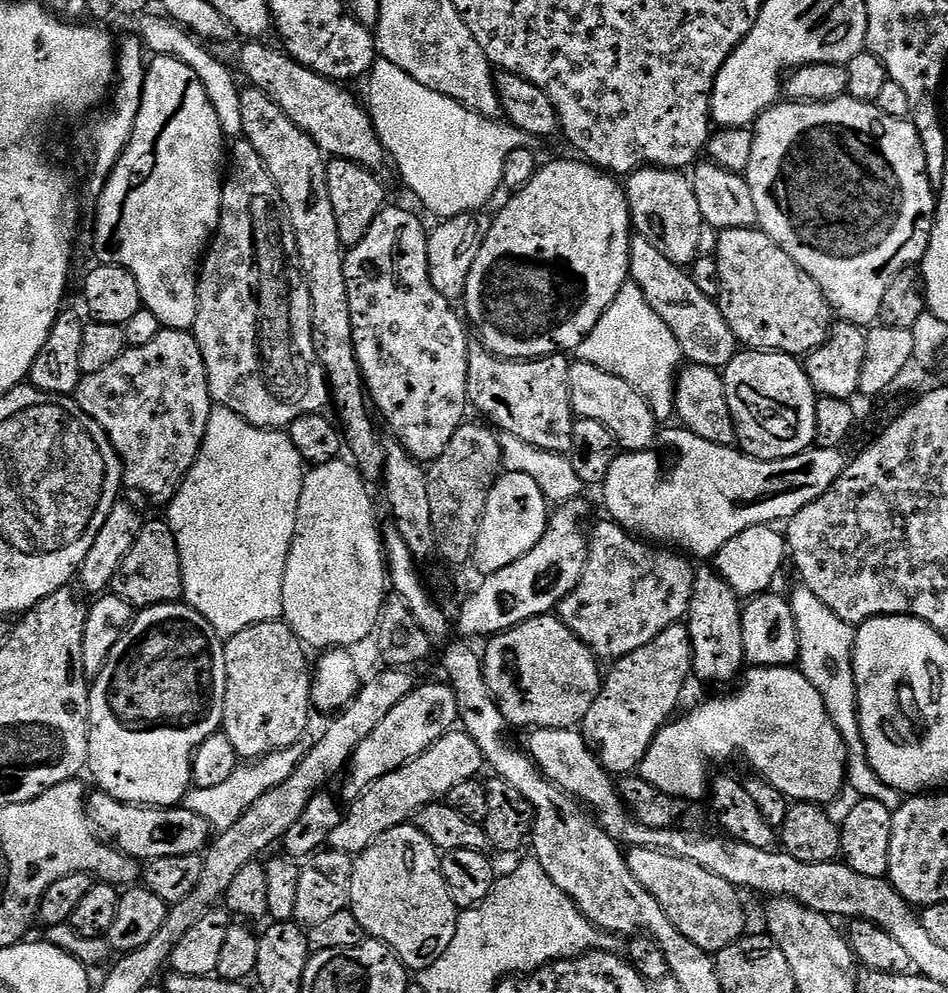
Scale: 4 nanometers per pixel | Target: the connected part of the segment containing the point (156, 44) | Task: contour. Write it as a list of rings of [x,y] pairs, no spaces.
[[[163,14],[143,16],[139,17],[141,20],[138,36],[145,49],[152,56],[173,56],[178,58],[178,62],[186,62],[186,66],[190,66],[190,70],[194,70],[194,74],[198,74],[202,86],[206,86],[206,94],[214,106],[214,114],[218,114],[218,122],[222,126],[225,137],[243,137],[242,98],[240,97],[242,88],[241,85],[236,85],[237,77],[234,75],[233,69],[225,61],[219,60],[215,51],[208,49],[207,52],[204,49],[207,47],[197,37],[193,36],[187,28],[183,28],[180,24],[175,24],[167,16]]]

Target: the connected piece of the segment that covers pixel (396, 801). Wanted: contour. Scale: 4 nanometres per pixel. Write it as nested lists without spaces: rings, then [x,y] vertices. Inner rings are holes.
[[[453,730],[438,738],[418,758],[406,762],[398,770],[378,778],[361,796],[347,805],[342,822],[334,826],[328,844],[333,852],[359,854],[364,852],[386,830],[394,830],[399,824],[409,823],[422,806],[443,801],[458,786],[458,782],[477,779],[480,768],[485,767],[480,748],[463,730]]]

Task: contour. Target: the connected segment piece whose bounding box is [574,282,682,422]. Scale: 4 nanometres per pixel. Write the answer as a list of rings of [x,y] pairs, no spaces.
[[[629,282],[622,286],[622,290],[618,290],[616,301],[602,314],[588,337],[575,348],[574,356],[577,361],[593,364],[622,378],[622,382],[630,382],[630,386],[634,386],[634,390],[638,390],[638,394],[646,398],[657,421],[668,422],[664,420],[673,419],[676,410],[676,377],[682,364],[682,353],[670,326],[666,326],[666,322],[662,322],[662,318],[654,314],[654,310],[646,302],[646,294],[642,294],[637,284]]]

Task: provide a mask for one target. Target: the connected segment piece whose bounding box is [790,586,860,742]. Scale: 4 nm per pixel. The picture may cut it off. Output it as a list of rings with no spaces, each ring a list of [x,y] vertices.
[[[796,586],[790,595],[792,613],[800,635],[799,671],[812,685],[818,694],[822,694],[822,702],[834,722],[834,726],[842,733],[845,741],[852,742],[860,735],[860,710],[856,704],[856,683],[854,682],[854,666],[852,665],[852,647],[856,645],[856,628],[842,622],[834,610],[817,598],[809,588]]]

